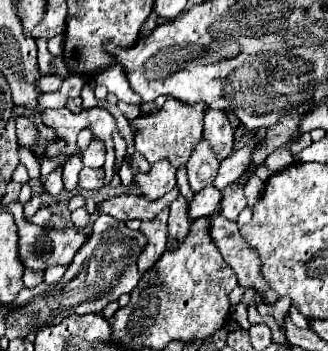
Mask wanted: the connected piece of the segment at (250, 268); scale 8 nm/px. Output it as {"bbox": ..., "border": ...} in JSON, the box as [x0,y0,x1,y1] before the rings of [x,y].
{"bbox":[209,215,277,303],"border":[[[211,215],[209,217],[209,237],[223,255],[223,259],[231,265],[241,285],[253,285],[265,293],[267,303],[275,303],[277,295],[265,285],[259,273],[259,257],[257,251],[245,245],[243,237],[239,235],[239,227],[235,221],[227,221],[223,217]]]}

